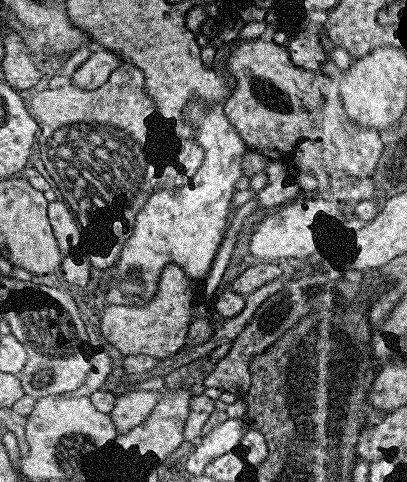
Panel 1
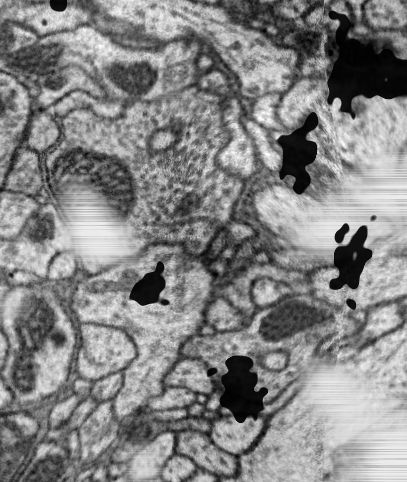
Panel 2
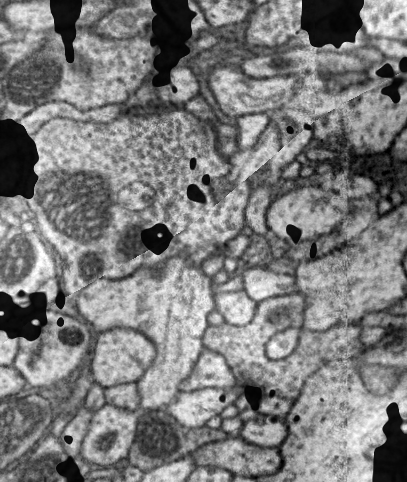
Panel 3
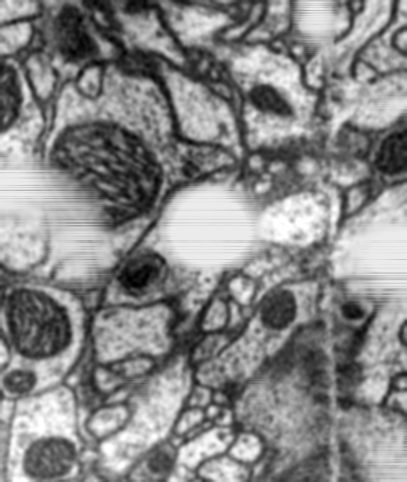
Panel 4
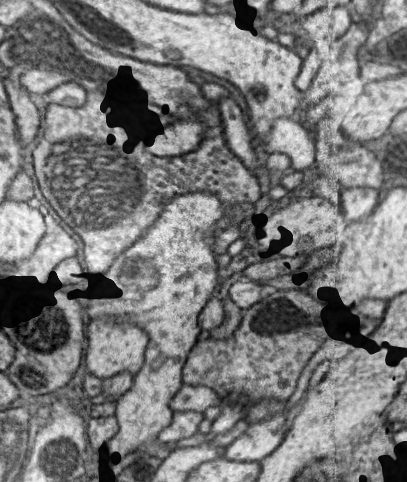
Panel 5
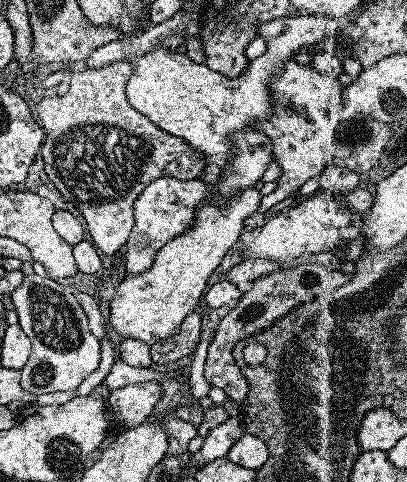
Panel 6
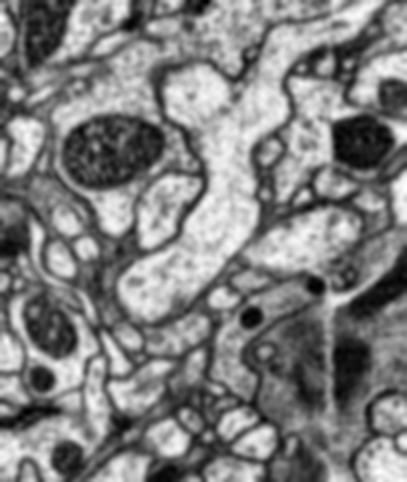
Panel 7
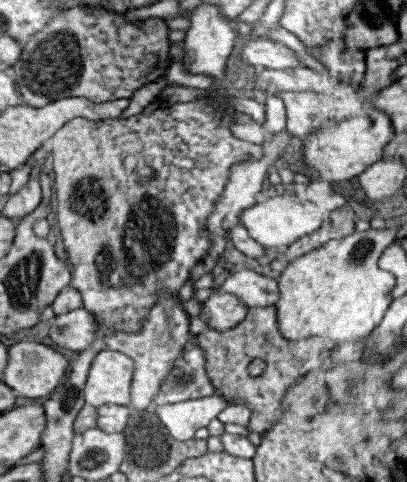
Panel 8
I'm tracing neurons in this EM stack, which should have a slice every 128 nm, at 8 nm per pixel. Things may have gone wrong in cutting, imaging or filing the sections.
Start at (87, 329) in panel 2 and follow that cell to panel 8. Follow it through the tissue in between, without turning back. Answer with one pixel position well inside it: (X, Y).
(111, 373)

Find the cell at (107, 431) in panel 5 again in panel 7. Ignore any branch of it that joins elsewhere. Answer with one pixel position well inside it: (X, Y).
(147, 386)

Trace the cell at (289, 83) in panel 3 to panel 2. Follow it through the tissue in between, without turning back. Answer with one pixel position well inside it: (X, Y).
(122, 0)

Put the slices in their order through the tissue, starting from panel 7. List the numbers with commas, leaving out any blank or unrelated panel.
7, 6, 1, 4, 5, 2, 3, 8

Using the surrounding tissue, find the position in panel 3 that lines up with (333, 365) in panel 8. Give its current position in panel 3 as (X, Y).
(354, 356)

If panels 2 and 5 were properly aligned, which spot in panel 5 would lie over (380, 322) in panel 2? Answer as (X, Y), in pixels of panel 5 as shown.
(374, 326)

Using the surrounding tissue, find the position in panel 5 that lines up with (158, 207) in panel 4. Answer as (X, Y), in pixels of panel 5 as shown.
(148, 204)

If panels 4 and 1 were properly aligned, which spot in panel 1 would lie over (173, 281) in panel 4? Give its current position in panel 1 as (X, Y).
(161, 296)

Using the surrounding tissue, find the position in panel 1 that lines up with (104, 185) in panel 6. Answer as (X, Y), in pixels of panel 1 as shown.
(104, 184)

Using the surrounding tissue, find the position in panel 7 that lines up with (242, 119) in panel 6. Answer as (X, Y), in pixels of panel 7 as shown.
(239, 121)

